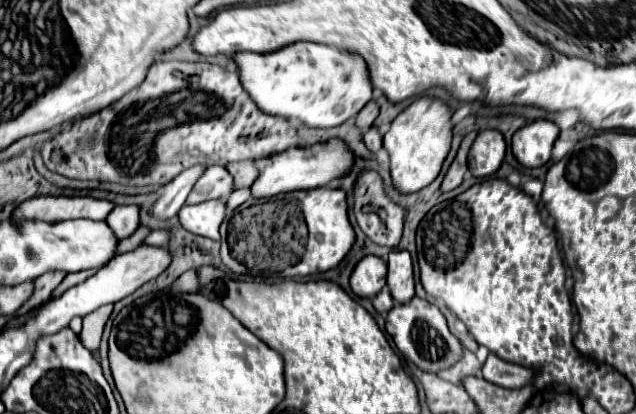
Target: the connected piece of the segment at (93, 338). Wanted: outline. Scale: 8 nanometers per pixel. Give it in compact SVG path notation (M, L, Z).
M106 305L106 307L100 307L100 309L96 309L96 311L92 311L84 317L84 327L82 327L82 333L80 333L80 341L84 345L88 345L88 349L92 349L92 351L100 349L102 331L104 331L104 325L106 325L110 313L112 313L112 305Z

